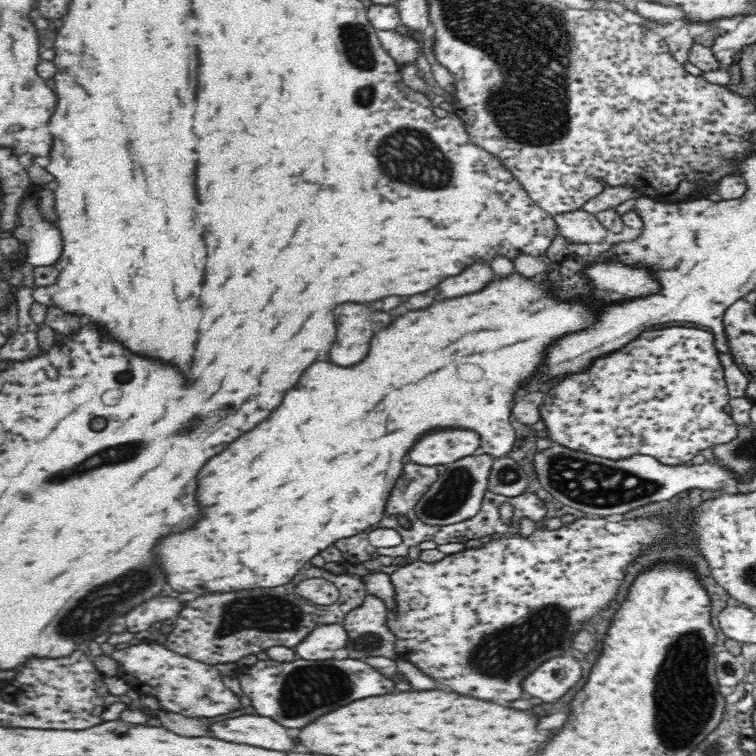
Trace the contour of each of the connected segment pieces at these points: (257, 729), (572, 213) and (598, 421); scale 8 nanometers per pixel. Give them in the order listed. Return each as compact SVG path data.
M238 716L222 722L214 722L210 732L218 740L236 742L236 744L252 744L268 750L290 750L296 746L296 740L290 738L294 730L288 730L276 724L270 718L262 716Z
M583 208L578 210L568 210L560 214L554 214L557 228L566 238L566 242L592 242L592 244L602 244L606 240L608 230L594 214Z
M672 326L672 328L662 328L662 330L648 330L642 332L634 342L626 344L624 348L596 358L590 366L588 372L582 374L570 374L568 378L564 378L562 382L558 382L552 390L548 390L544 394L542 406L539 408L539 414L542 422L546 425L546 433L553 444L560 444L570 450L577 450L593 457L600 457L612 460L624 460L632 455L648 455L658 459L665 466L679 466L690 462L700 450L713 447L714 445L726 444L734 441L738 436L739 428L734 423L731 416L724 412L726 405L729 405L731 396L725 381L724 367L720 360L721 352L716 348L714 334L708 330L698 329L695 327Z

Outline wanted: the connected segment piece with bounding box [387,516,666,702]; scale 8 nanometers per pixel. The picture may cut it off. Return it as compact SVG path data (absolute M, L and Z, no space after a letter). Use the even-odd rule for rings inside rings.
M589 516L587 518L576 519L571 524L563 524L557 530L536 529L535 534L528 538L512 537L500 538L500 540L491 540L482 548L464 548L458 553L446 555L442 560L434 563L426 563L418 560L409 561L401 564L394 573L389 574L392 584L396 589L397 611L395 615L389 614L387 625L396 635L395 649L399 654L399 658L408 660L417 666L428 676L432 676L436 682L444 684L446 688L454 690L454 692L462 692L462 694L472 694L484 700L492 700L492 702L510 702L510 700L518 700L522 698L522 682L526 676L540 666L542 662L546 662L548 658L554 658L568 653L572 647L572 636L582 630L584 622L590 621L592 614L596 614L600 608L604 608L610 600L616 596L618 588L622 586L624 578L626 578L626 568L630 566L630 560L636 562L636 558L640 558L642 550L650 548L652 536L658 538L660 534L666 532L664 524L656 518L638 518L638 520L610 520L604 517Z

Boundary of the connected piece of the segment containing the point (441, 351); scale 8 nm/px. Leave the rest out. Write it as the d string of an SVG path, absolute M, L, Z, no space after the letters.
M610 258L608 262L596 262L590 264L584 270L586 278L592 280L592 288L594 288L594 296L592 298L580 298L574 302L568 300L560 300L556 296L552 296L548 292L548 288L544 286L544 282L548 280L546 276L534 276L534 278L524 278L518 272L506 276L506 278L494 278L488 286L484 286L484 290L476 292L476 294L466 294L460 298L450 298L450 300L438 300L434 304L430 304L424 310L410 310L404 316L396 318L388 328L380 330L378 334L374 334L372 342L370 342L370 352L368 356L358 362L356 366L344 368L344 366L336 366L332 362L316 362L312 364L308 370L304 370L300 382L288 390L288 394L284 396L284 402L274 410L272 418L262 422L260 426L256 426L256 430L240 436L236 442L232 442L232 446L228 446L222 454L218 454L216 458L208 460L206 466L200 470L200 486L198 486L198 502L202 504L204 510L204 522L196 524L196 528L184 532L184 534L174 534L164 538L158 546L156 546L156 556L168 576L168 584L178 590L178 592L196 592L196 594L208 594L208 592L232 592L232 590L250 590L250 588L274 588L274 586L282 586L288 584L296 572L308 562L312 560L316 554L320 554L320 550L328 548L330 544L334 544L340 538L350 538L358 532L362 533L368 528L373 528L372 524L380 522L385 516L384 506L388 506L388 496L396 484L396 480L402 476L402 464L404 464L404 456L410 452L410 448L430 430L440 430L440 428L464 428L464 430L474 430L478 432L482 438L482 448L484 454L489 454L496 458L500 456L506 457L506 454L512 450L514 446L514 428L510 424L510 404L516 396L516 392L522 388L522 384L526 380L530 380L538 366L544 364L546 360L546 350L550 348L550 344L554 344L556 340L560 340L560 336L570 334L570 332L578 332L588 328L592 322L596 322L596 308L602 304L610 304L610 302L622 302L622 300L634 300L634 298L644 298L650 294L656 294L660 290L658 282L650 276L650 272L632 268L632 266L624 266L622 262L618 262L616 258Z

